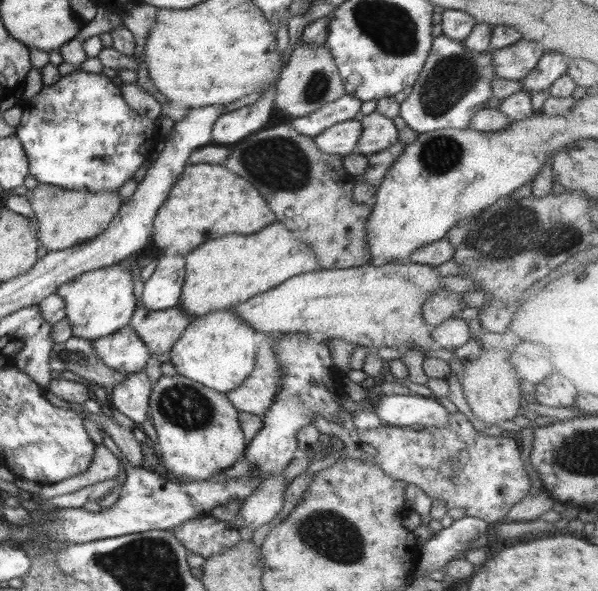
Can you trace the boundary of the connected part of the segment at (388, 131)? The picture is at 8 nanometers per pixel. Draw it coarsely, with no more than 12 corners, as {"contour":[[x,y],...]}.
{"contour":[[374,111],[361,120],[357,152],[381,152],[399,141],[391,118]]}

